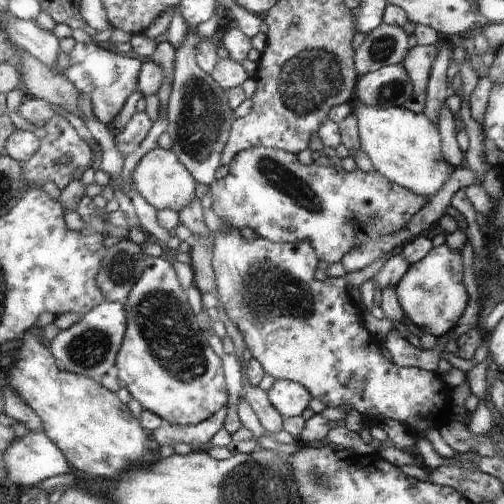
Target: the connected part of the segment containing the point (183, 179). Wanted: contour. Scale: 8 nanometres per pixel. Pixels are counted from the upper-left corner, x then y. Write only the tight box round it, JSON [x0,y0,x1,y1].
[132,147,197,213]

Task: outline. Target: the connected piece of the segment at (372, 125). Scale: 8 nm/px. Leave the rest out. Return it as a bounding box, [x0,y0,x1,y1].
[351,99,454,198]

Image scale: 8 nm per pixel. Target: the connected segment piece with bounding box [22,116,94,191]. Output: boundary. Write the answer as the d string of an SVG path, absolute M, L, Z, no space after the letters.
M54 116L44 126L46 134L40 139L40 147L26 163L22 164L22 174L29 185L34 182L54 182L62 191L72 180L81 179L84 172L94 163L92 150L89 145L78 136L76 130L64 116Z

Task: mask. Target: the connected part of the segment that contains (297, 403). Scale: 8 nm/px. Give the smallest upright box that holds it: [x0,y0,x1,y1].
[266,379,312,417]

